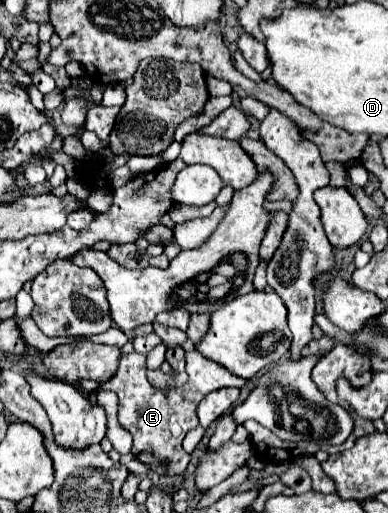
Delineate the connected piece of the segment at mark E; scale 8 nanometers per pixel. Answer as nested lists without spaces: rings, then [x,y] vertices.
[[[136,351],[122,355],[116,375],[102,383],[102,389],[114,391],[118,395],[118,421],[134,437],[132,455],[158,475],[182,475],[186,471],[190,455],[182,449],[182,439],[190,429],[198,427],[196,405],[200,399],[216,389],[242,387],[246,383],[246,379],[232,377],[232,373],[228,373],[222,365],[206,361],[206,357],[200,357],[196,351],[186,351],[184,359],[188,381],[182,387],[156,389],[150,385],[146,379],[146,359]]]

